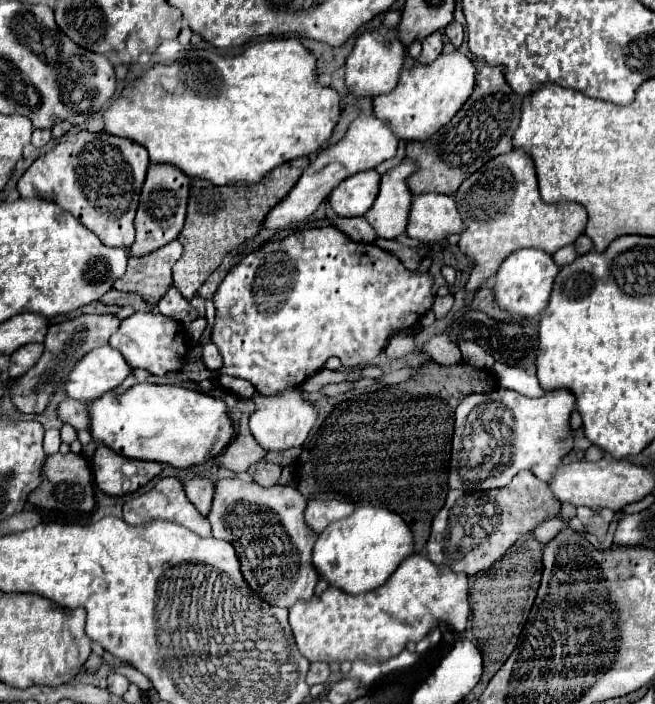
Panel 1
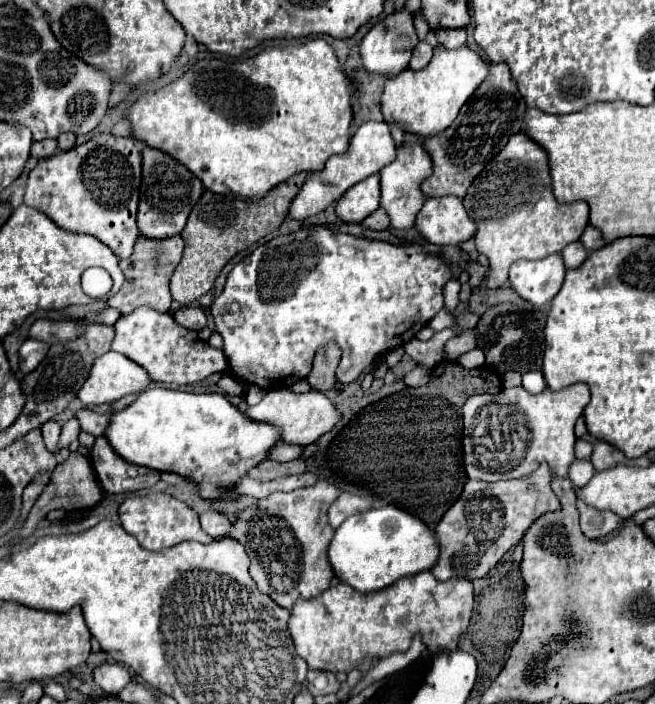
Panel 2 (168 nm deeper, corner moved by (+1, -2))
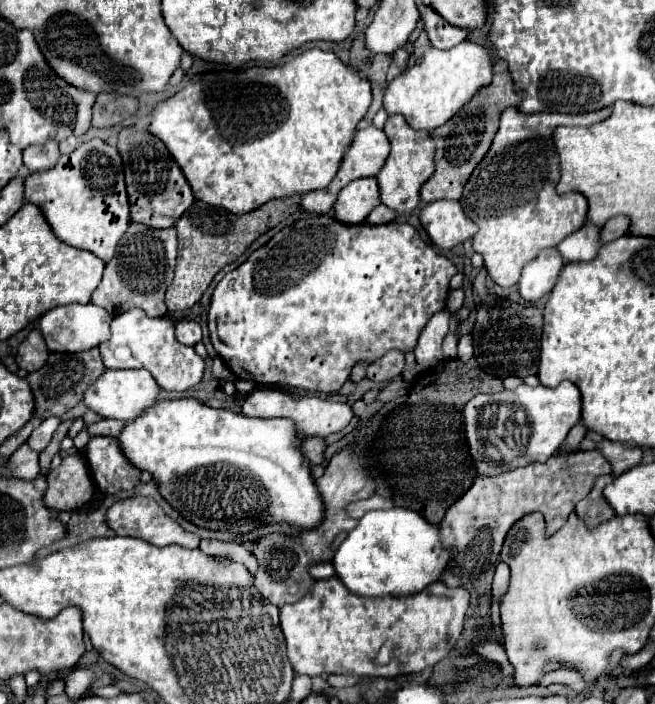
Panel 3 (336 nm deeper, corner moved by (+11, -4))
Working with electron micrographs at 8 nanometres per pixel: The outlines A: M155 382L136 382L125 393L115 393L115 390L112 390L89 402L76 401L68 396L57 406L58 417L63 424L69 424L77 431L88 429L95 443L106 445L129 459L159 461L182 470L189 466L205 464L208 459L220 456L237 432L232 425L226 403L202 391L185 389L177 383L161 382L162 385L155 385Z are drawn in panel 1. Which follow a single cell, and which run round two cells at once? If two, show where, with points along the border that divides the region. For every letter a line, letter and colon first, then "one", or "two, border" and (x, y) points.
A: two, border (86, 402), (89, 422), (88, 429)

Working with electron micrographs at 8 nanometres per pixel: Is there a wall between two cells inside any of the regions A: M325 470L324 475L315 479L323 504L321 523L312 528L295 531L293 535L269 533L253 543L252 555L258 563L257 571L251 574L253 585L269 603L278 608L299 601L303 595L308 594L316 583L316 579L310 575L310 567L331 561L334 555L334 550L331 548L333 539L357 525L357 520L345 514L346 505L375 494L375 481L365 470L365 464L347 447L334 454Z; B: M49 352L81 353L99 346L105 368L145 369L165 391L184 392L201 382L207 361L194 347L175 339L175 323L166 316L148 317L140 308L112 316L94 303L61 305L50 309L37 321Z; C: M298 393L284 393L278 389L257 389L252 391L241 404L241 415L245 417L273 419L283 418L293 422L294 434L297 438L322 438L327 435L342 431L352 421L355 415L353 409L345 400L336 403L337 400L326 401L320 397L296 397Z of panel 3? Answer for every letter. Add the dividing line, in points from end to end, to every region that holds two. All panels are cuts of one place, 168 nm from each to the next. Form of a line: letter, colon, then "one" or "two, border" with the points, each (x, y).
A: one
B: two, border (113, 316), (108, 326), (108, 337), (99, 345)
C: one

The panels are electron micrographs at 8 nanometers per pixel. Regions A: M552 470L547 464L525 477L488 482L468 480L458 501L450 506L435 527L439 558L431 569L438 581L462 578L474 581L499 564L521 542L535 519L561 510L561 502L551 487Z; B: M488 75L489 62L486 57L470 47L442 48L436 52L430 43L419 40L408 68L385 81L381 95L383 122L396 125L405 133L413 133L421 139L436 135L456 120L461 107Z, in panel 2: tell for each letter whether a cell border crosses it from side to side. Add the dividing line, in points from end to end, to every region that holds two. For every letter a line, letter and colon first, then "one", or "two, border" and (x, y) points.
A: one
B: two, border (435, 51), (429, 61), (421, 68), (417, 70), (408, 68)

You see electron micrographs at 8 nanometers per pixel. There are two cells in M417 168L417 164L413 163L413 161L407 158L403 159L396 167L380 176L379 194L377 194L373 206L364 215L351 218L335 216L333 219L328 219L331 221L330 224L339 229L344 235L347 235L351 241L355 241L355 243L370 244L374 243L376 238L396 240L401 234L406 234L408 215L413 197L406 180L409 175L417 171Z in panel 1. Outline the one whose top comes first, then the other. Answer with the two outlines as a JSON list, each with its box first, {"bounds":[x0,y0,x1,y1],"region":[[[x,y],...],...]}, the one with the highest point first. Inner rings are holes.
[{"bounds":[362,158,417,240],"region":[[[405,158],[396,167],[380,176],[379,194],[377,194],[373,206],[362,215],[367,220],[367,223],[370,223],[371,227],[373,227],[376,238],[396,240],[401,234],[406,234],[408,215],[413,197],[406,180],[409,178],[409,175],[417,171],[417,168],[417,164]]]},{"bounds":[328,216,376,244],"region":[[[335,216],[328,220],[331,221],[330,224],[333,227],[339,229],[341,233],[347,235],[355,243],[370,244],[374,243],[376,239],[376,233],[370,223],[367,223],[365,217],[346,218]]]}]

